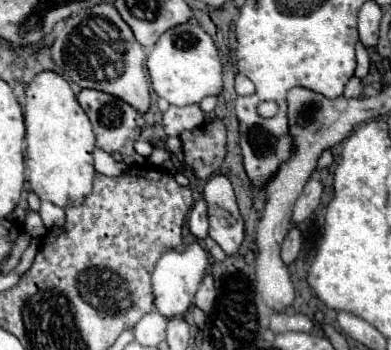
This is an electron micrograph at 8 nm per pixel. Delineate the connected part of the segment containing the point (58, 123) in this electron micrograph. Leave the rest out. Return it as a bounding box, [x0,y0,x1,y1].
[26,71,94,207]

